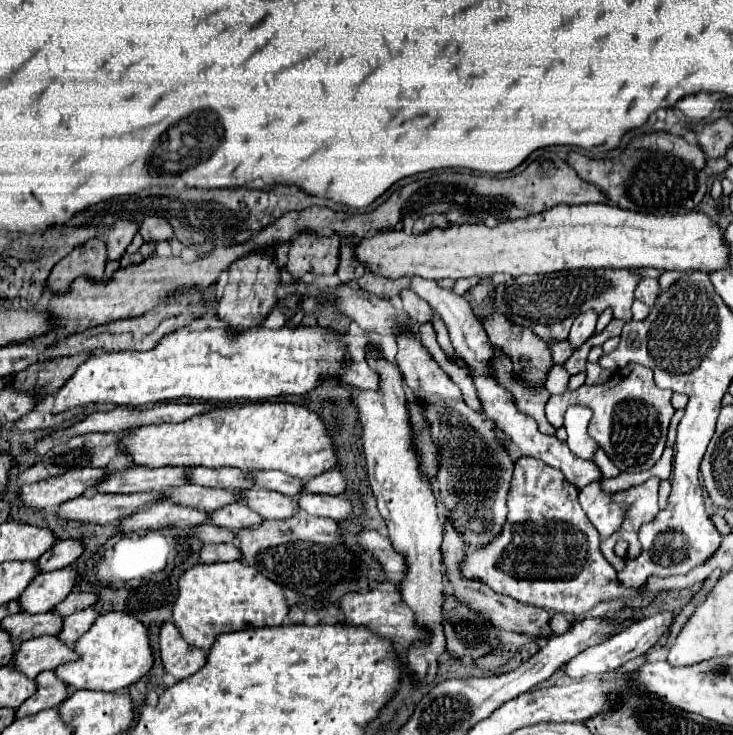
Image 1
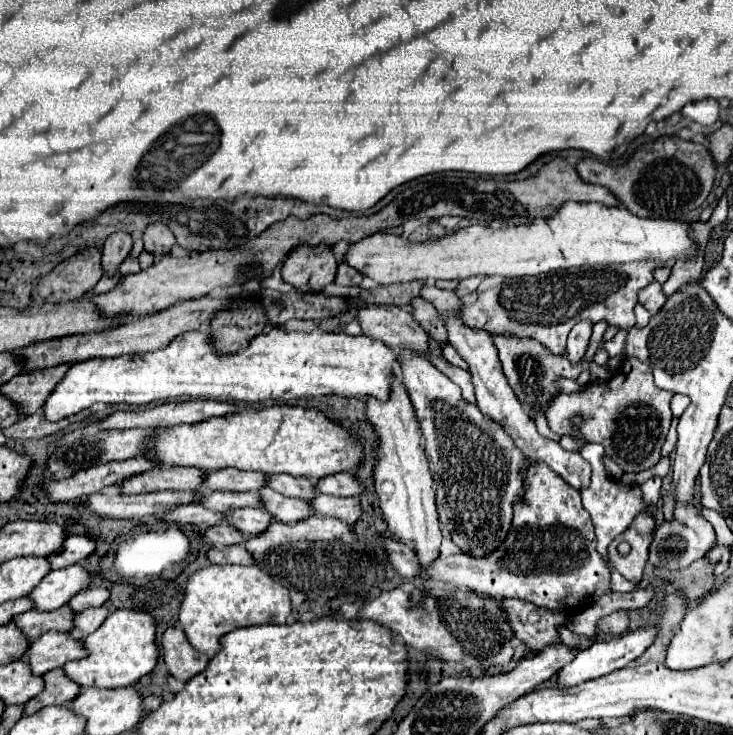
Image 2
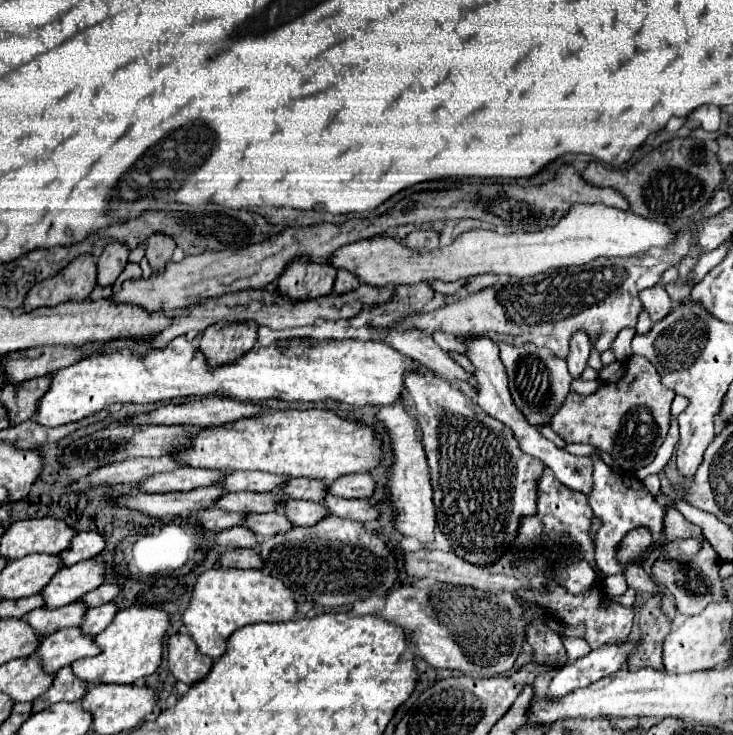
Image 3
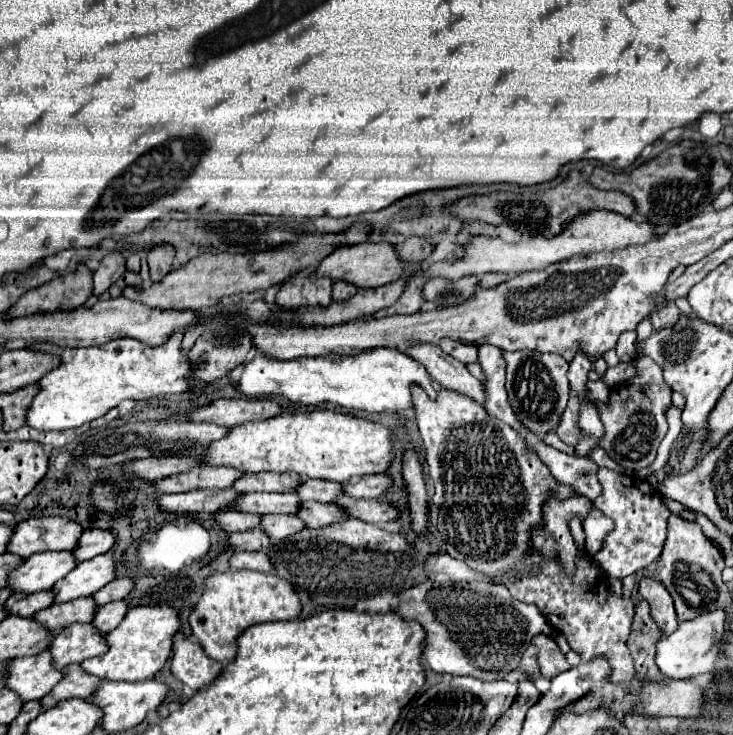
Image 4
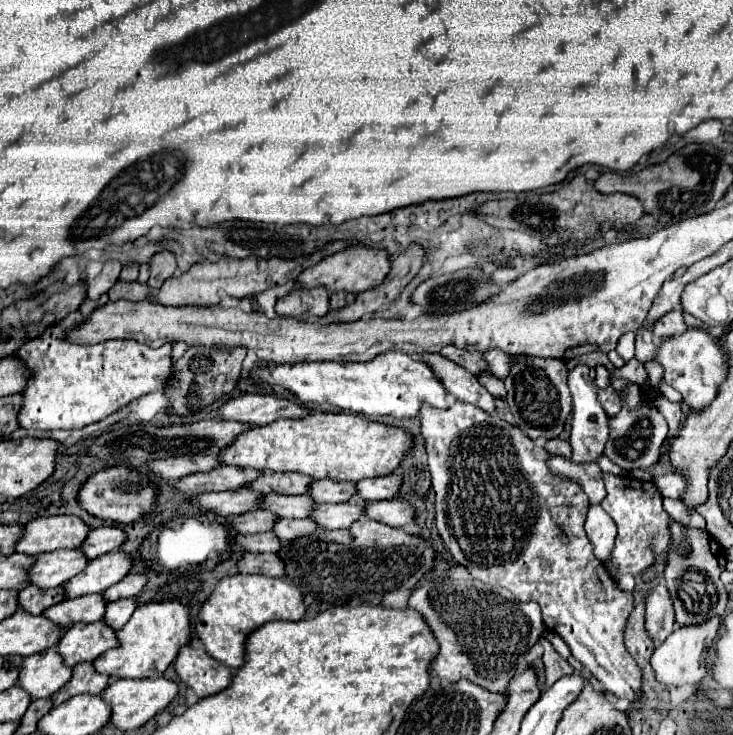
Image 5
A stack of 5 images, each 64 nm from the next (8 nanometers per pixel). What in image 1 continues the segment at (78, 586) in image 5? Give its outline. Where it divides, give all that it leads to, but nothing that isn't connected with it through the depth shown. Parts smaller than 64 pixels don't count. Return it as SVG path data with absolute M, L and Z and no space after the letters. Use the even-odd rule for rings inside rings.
M62 568L46 574L38 574L24 594L18 598L18 606L22 614L40 614L52 610L56 602L70 594L76 580L76 572L72 568Z

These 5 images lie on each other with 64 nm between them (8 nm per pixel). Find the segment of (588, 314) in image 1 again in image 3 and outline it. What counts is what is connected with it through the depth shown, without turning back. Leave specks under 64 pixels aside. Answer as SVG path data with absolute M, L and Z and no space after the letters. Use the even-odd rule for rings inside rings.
M576 330L576 334L572 334L572 338L570 338L570 354L566 358L568 370L570 370L570 374L574 378L580 378L580 374L582 374L582 370L586 366L588 354L590 354L588 334L584 330Z

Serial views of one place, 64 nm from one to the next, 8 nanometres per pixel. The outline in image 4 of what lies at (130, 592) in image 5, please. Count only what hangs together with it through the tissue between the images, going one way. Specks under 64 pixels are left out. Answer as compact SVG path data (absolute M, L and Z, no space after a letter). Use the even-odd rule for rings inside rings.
M120 578L120 580L112 580L108 586L100 588L96 594L92 594L96 606L104 606L112 600L122 600L130 590L132 590L134 582L130 578Z

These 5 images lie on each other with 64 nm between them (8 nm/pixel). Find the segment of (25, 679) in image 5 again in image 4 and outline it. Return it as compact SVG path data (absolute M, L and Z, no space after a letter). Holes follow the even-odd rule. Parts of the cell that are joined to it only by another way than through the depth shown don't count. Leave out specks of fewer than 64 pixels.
M48 652L14 658L8 662L4 672L4 686L16 692L24 702L40 700L62 678L62 672L52 670L52 660L48 658Z

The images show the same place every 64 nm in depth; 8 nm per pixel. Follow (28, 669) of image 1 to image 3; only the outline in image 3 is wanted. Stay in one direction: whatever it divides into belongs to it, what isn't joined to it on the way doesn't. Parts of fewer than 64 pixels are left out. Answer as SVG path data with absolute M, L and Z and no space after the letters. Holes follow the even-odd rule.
M64 628L58 630L46 638L36 648L36 656L40 658L40 664L44 672L54 674L58 668L72 664L74 660L96 656L100 650L96 650L90 636L80 634L80 628Z

